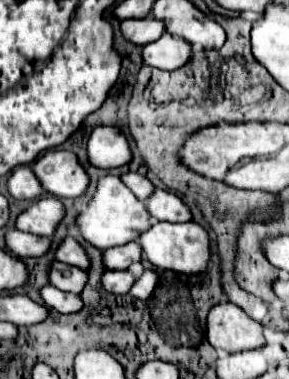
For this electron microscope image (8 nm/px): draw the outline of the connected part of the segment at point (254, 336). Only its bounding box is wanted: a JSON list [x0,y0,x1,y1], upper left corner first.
[207,302,265,352]

